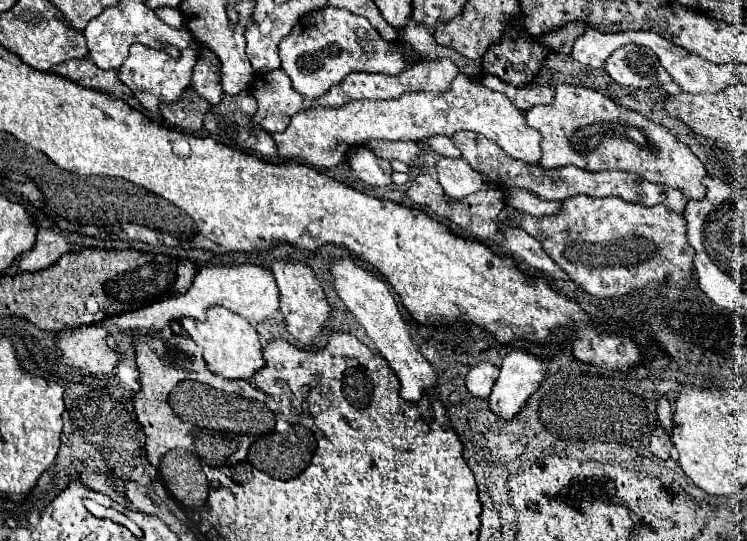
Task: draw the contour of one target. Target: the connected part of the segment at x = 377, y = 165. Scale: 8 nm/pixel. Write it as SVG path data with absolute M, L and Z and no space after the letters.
M365 147L353 149L349 157L349 165L355 171L355 175L367 185L391 185L391 173L393 173L391 163L379 159Z

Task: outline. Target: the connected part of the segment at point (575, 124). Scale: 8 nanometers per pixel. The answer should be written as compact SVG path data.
M557 85L555 87L555 97L549 105L537 105L531 107L525 113L527 123L541 133L541 165L547 169L555 167L565 167L565 165L577 165L587 171L603 171L603 169L613 169L613 171L633 171L641 175L643 179L649 179L651 183L665 183L669 187L681 189L685 197L689 199L703 199L705 197L705 185L701 183L705 177L705 167L703 163L691 153L691 149L681 143L675 135L671 135L665 127L651 123L643 115L621 107L613 99L605 97L603 93L597 93L587 87L575 87L575 85Z

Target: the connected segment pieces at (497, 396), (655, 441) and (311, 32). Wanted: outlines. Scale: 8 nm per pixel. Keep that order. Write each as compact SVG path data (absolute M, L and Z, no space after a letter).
M517 349L511 351L501 365L501 373L493 385L493 391L489 395L489 409L505 419L511 421L529 395L537 391L539 383L545 379L547 363Z
M657 419L657 427L651 431L649 435L649 451L661 459L661 461L667 461L671 459L671 449L673 449L673 443L669 439L669 435L665 433L665 429L661 427L659 419Z
M323 7L301 17L293 31L281 39L279 57L281 69L289 75L293 89L309 99L325 95L353 71L397 75L409 67L397 43L381 39L367 19L335 7Z

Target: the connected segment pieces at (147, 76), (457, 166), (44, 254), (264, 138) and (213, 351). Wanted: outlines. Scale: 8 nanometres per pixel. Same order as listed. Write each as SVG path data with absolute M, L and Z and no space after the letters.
M193 39L191 47L181 51L179 59L173 59L165 51L157 51L157 49L145 47L141 43L135 43L129 51L129 57L119 67L119 79L125 85L129 85L129 89L133 91L133 95L137 97L137 101L141 103L141 107L145 111L149 111L151 115L159 115L161 113L159 109L161 109L163 103L171 105L171 103L177 103L177 101L183 99L183 93L191 83L193 65L197 61L197 53L195 53L197 47L199 47L199 41Z
M443 157L437 163L437 181L441 183L445 195L451 201L461 201L475 191L495 187L489 183L489 177L475 171L465 159L447 159L447 157Z
M39 229L33 249L29 253L21 255L21 259L17 263L19 273L41 271L41 269L53 265L67 251L69 251L69 243L65 241L65 237L59 231Z
M247 91L239 95L223 95L221 103L211 105L205 113L203 127L219 139L229 139L239 147L257 151L267 157L277 157L275 143L267 131L263 131L259 125L253 125L255 135L249 133L251 115L255 115L255 111L257 103Z
M211 307L207 311L207 321L203 323L195 319L183 319L183 329L203 349L203 359L209 371L215 375L221 375L225 379L251 379L265 365L261 353L263 347L259 343L255 327L225 307Z

